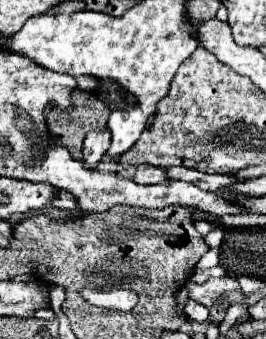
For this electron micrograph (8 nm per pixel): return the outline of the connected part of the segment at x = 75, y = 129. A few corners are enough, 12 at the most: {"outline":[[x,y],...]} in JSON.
{"outline":[[73,90],[73,112],[47,110],[51,136],[81,160],[87,132],[105,130],[111,110]]}

